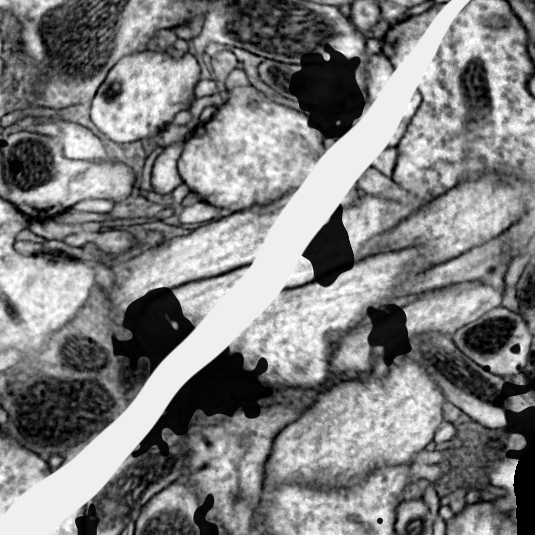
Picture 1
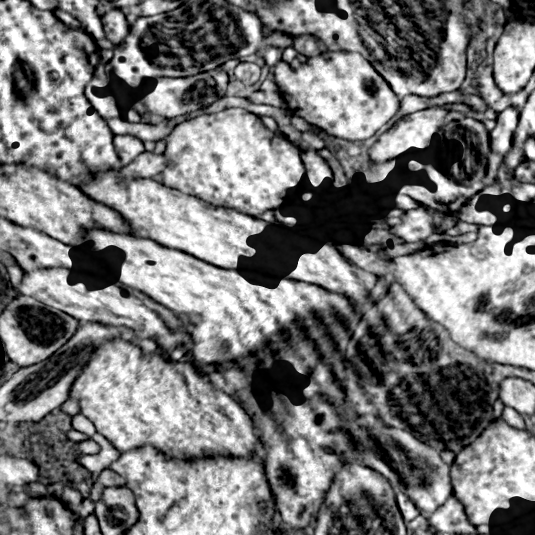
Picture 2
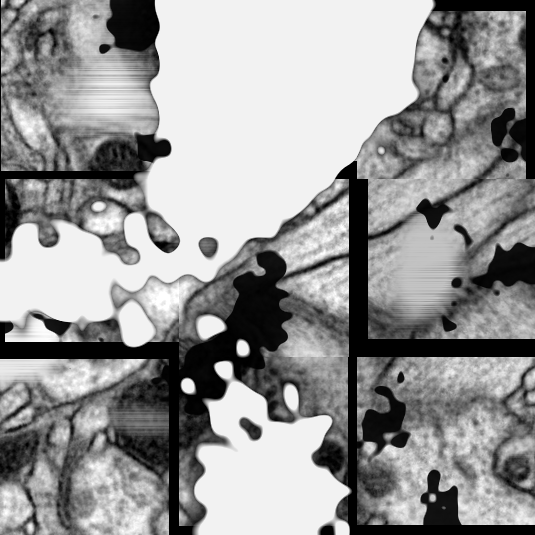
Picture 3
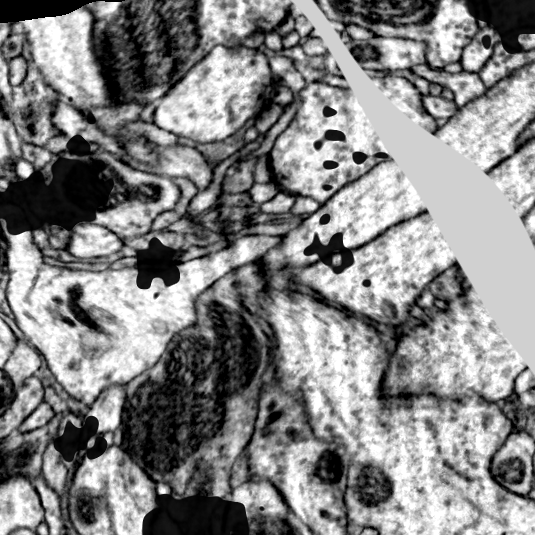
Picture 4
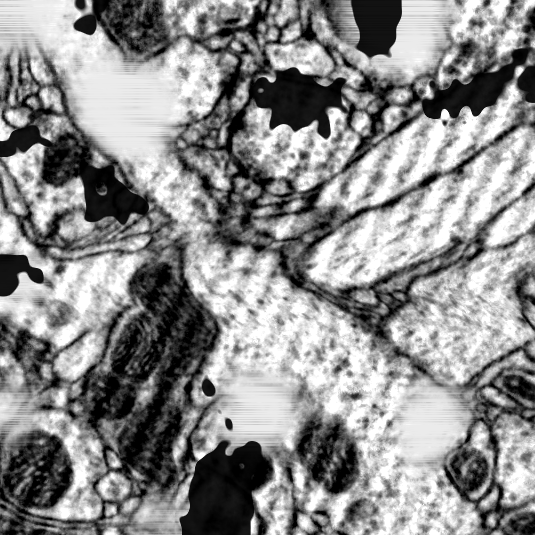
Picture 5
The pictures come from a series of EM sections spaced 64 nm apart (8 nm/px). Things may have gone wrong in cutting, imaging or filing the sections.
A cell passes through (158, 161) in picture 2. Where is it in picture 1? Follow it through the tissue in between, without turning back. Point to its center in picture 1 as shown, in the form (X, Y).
(373, 183)

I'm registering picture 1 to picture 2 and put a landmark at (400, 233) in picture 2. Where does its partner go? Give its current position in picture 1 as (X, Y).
(89, 237)

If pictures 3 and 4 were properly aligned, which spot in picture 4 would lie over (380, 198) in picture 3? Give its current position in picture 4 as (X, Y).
(361, 210)

